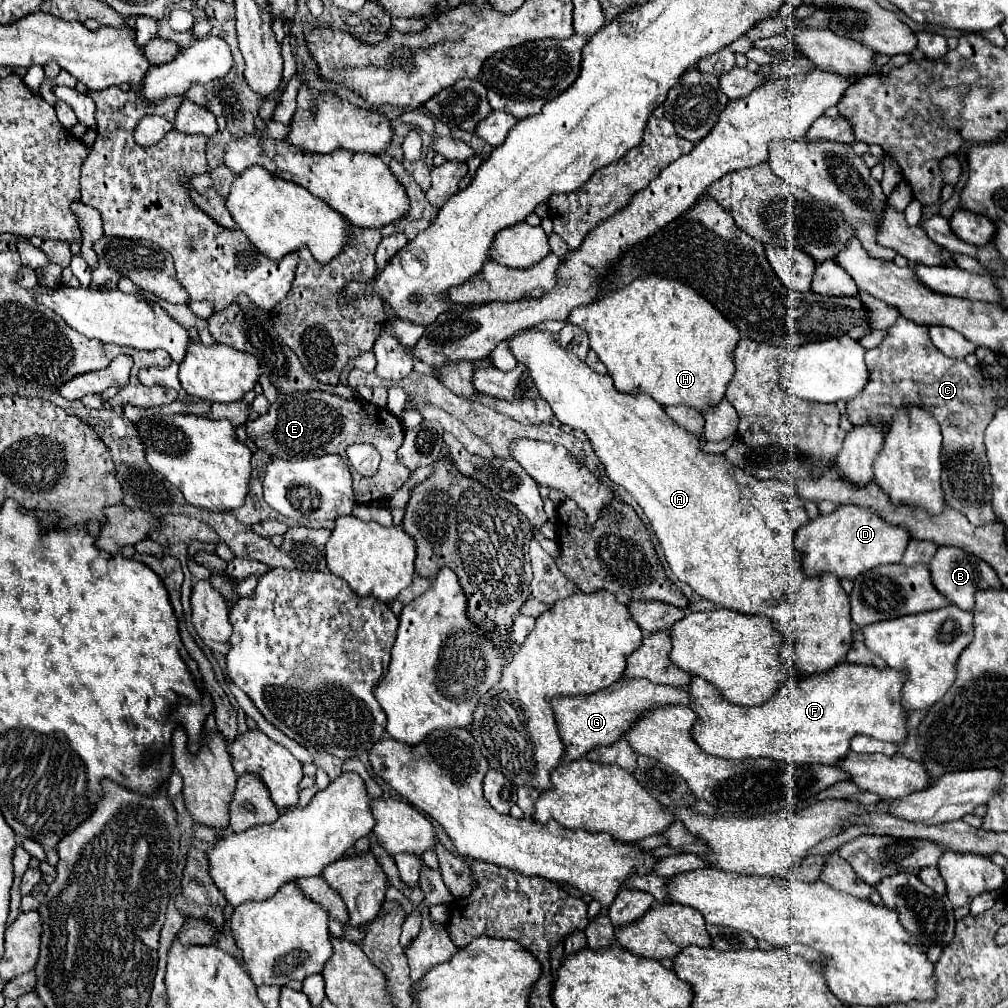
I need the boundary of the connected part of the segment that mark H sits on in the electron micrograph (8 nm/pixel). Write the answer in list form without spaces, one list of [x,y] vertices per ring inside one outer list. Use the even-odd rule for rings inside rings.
[[[648,275],[634,283],[604,295],[590,305],[576,307],[566,321],[546,321],[532,328],[557,334],[566,323],[578,325],[588,333],[590,349],[608,367],[614,385],[622,393],[648,393],[660,405],[688,405],[704,411],[706,405],[716,405],[734,375],[734,349],[740,339],[738,329],[708,303],[698,291],[680,281]]]

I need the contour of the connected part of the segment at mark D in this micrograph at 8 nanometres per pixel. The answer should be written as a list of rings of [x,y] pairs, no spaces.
[[[838,505],[830,515],[816,517],[808,525],[804,525],[798,535],[800,539],[796,537],[796,549],[802,555],[804,571],[808,575],[828,571],[848,579],[854,579],[860,573],[884,563],[900,563],[910,541],[910,535],[906,535],[906,527],[884,523],[884,519],[874,509],[852,505]]]

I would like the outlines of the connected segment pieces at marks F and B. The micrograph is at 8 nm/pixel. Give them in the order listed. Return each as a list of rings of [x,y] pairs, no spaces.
[[[844,661],[826,673],[808,675],[800,683],[784,683],[770,701],[756,707],[746,707],[726,703],[726,699],[720,699],[722,695],[718,695],[718,689],[712,683],[706,683],[702,677],[694,677],[688,685],[688,691],[692,695],[690,709],[694,709],[700,717],[700,721],[694,725],[694,739],[706,753],[722,759],[740,761],[748,757],[772,757],[794,763],[834,765],[838,759],[842,759],[842,755],[850,753],[850,741],[856,735],[866,735],[896,745],[906,741],[908,711],[902,711],[902,683],[906,683],[906,671],[894,671],[890,667],[876,669],[862,663]]]
[[[938,547],[936,555],[932,557],[930,561],[930,575],[932,575],[932,583],[934,587],[952,603],[956,605],[958,609],[966,609],[966,611],[972,611],[974,607],[974,593],[978,589],[988,589],[988,587],[1000,587],[1000,579],[996,575],[996,571],[986,565],[982,559],[970,555],[970,553],[964,553],[964,551],[958,551],[958,547]]]

